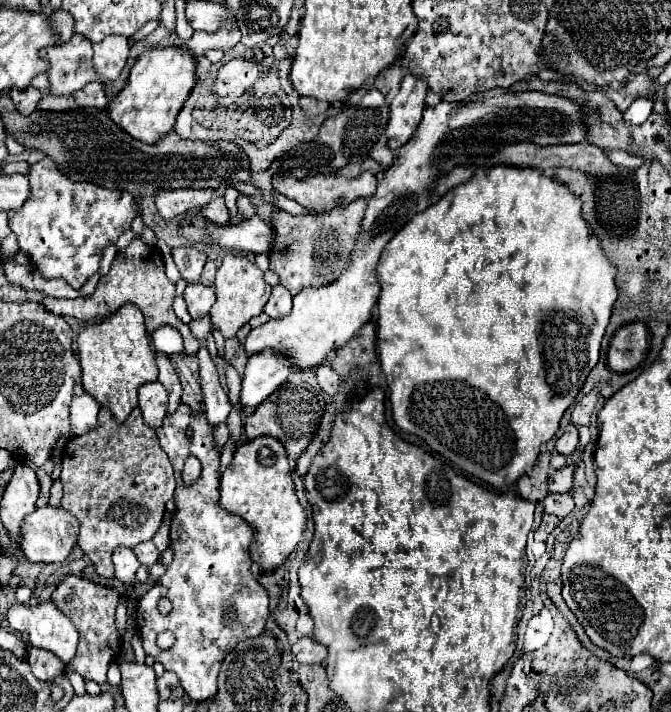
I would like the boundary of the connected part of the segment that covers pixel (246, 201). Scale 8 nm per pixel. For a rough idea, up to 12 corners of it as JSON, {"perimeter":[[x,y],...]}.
{"perimeter":[[239,196],[237,206],[243,218],[253,218],[257,206],[251,198]]}

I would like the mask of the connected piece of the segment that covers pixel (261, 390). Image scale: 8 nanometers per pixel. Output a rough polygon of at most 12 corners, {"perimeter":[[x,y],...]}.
{"perimeter":[[273,350],[249,358],[241,408],[257,408],[291,374]]}

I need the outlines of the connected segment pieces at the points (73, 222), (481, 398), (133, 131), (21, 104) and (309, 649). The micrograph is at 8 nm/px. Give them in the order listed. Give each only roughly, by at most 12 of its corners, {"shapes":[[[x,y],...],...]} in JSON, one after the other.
{"shapes":[[[51,158],[9,212],[43,278],[81,288],[135,198],[71,182]],[[539,170],[379,258],[395,424],[499,490],[599,360],[615,266]],[[189,48],[143,52],[109,102],[113,122],[155,142],[197,84]],[[12,88],[10,97],[21,114],[35,112],[41,92]],[[299,638],[291,652],[301,664],[321,664],[325,646]]]}

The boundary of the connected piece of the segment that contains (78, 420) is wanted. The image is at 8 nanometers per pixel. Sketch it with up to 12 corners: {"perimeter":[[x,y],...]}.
{"perimeter":[[87,392],[71,400],[71,436],[95,428],[99,404]]}

